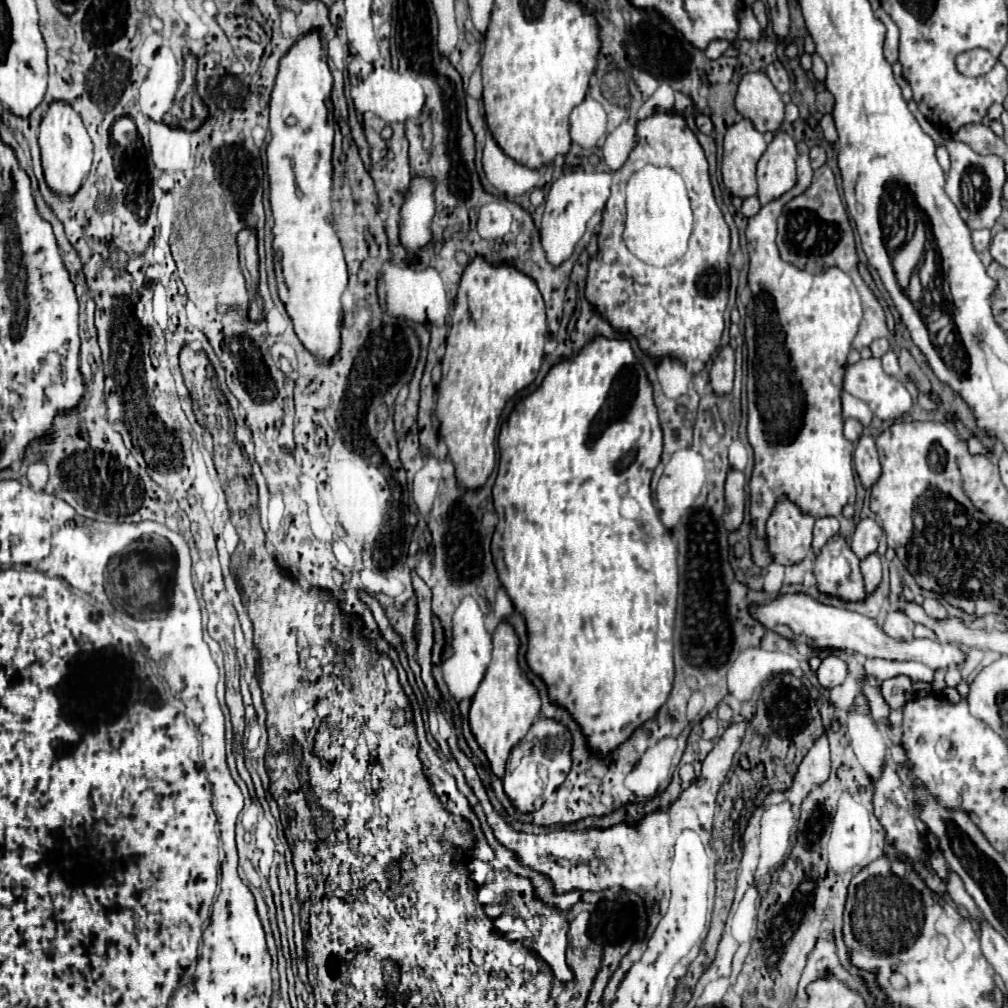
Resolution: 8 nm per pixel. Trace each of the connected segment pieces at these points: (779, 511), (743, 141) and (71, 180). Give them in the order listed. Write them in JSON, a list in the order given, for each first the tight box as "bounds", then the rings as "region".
[{"bounds":[766,497,814,565],"region":[[[782,497],[766,523],[768,551],[780,565],[796,565],[810,553],[814,519]]]},{"bounds":[722,119,766,197],"region":[[[748,119],[734,123],[724,137],[722,177],[724,185],[736,197],[756,195],[756,163],[766,151],[766,141]]]},{"bounds":[38,101,92,197],"region":[[[64,101],[50,103],[48,111],[42,115],[42,121],[40,121],[38,141],[42,149],[42,165],[44,165],[46,183],[50,185],[50,189],[60,193],[62,197],[72,197],[80,189],[92,165],[92,141],[86,133],[86,127],[80,115]]]}]

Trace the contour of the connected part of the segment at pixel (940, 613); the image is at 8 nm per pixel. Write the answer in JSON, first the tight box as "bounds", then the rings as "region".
{"bounds":[922,599,946,619],"region":[[[924,599],[922,607],[928,613],[928,617],[932,617],[932,619],[946,619],[946,609],[942,607],[942,603],[938,599]]]}

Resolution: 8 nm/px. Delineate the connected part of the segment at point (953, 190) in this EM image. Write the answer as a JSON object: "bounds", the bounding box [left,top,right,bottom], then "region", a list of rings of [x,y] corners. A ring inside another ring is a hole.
{"bounds":[944,141,1006,229],"region":[[[958,141],[944,143],[944,145],[952,159],[952,167],[946,177],[948,197],[958,207],[960,217],[970,229],[990,229],[1002,213],[1000,197],[1002,197],[1002,185],[1006,181],[1002,159],[998,155],[986,155],[986,157],[978,155],[968,145],[958,143]]]}

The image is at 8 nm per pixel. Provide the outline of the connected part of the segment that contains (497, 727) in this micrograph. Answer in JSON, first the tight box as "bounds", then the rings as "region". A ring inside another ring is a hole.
{"bounds":[470,623,540,779],"region":[[[500,623],[492,635],[492,661],[488,671],[472,697],[470,705],[470,731],[490,761],[492,773],[502,779],[504,765],[512,747],[528,733],[528,727],[538,719],[540,699],[532,683],[522,675],[518,667],[518,635],[508,623]]]}

